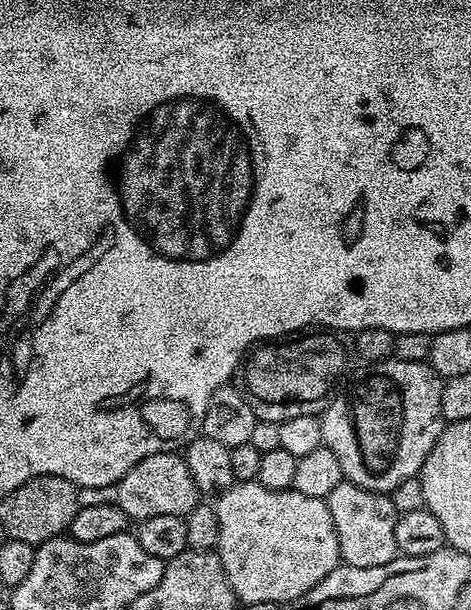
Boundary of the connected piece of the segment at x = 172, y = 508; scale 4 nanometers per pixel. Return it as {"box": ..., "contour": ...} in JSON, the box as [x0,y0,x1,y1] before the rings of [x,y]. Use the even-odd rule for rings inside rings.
{"box":[115,451,201,522],"contour":[[[175,451],[149,455],[137,463],[116,485],[117,499],[115,504],[132,522],[153,519],[153,515],[177,515],[186,517],[193,507],[201,504],[201,494],[185,459]]]}

